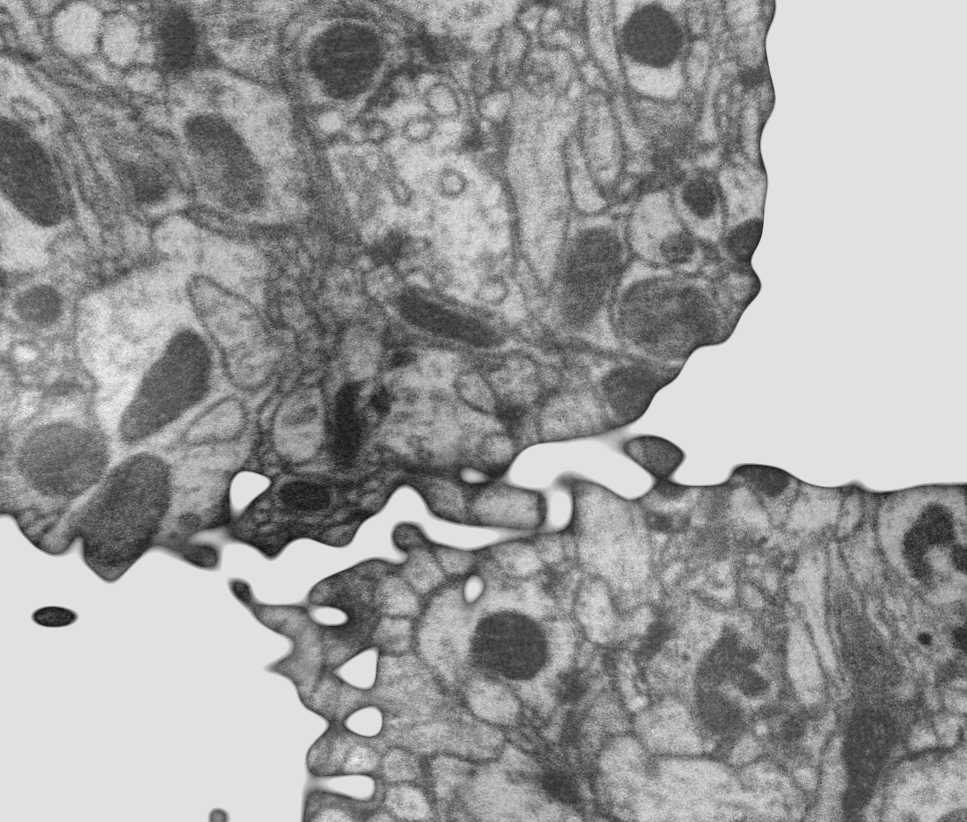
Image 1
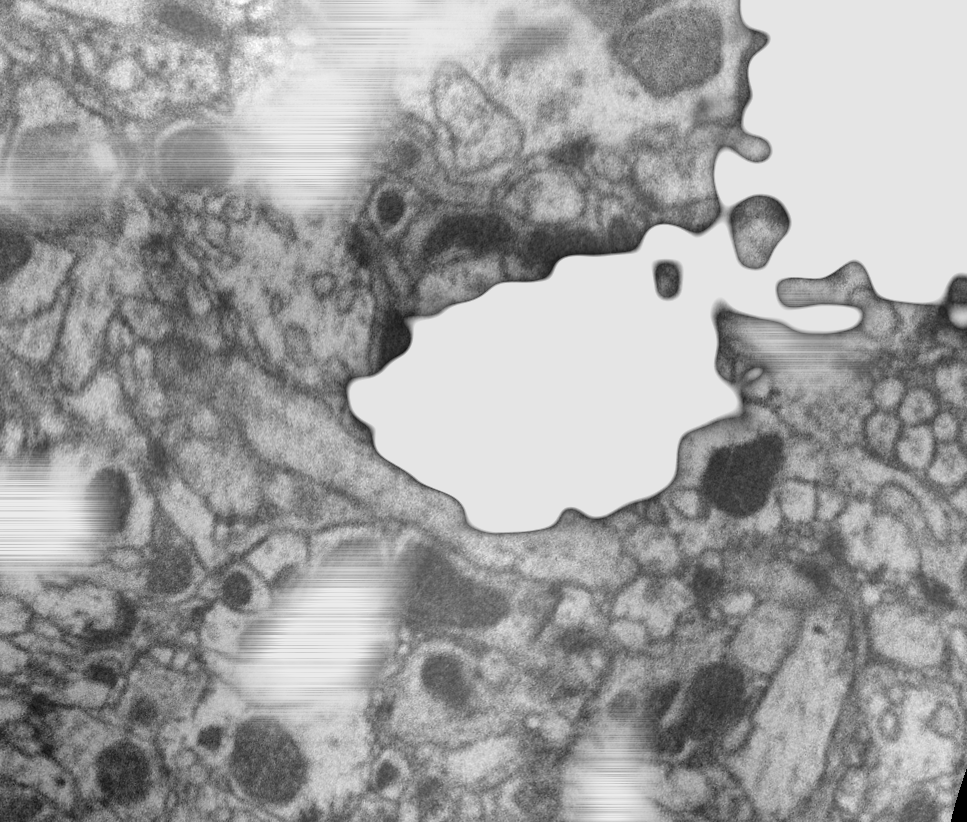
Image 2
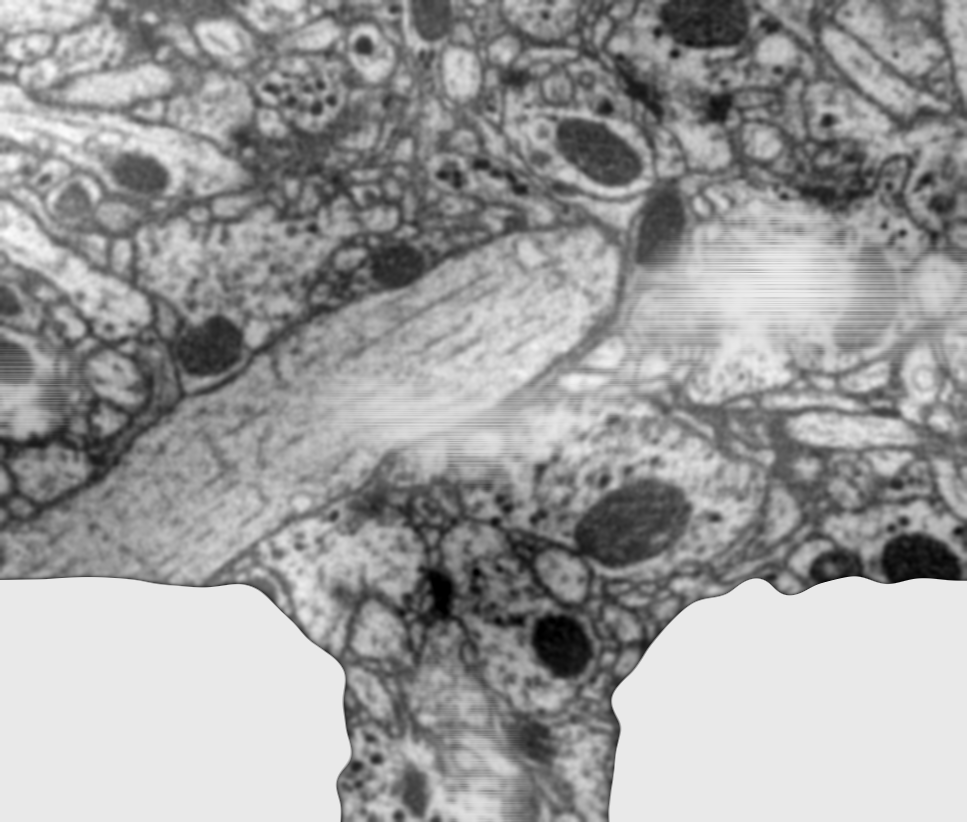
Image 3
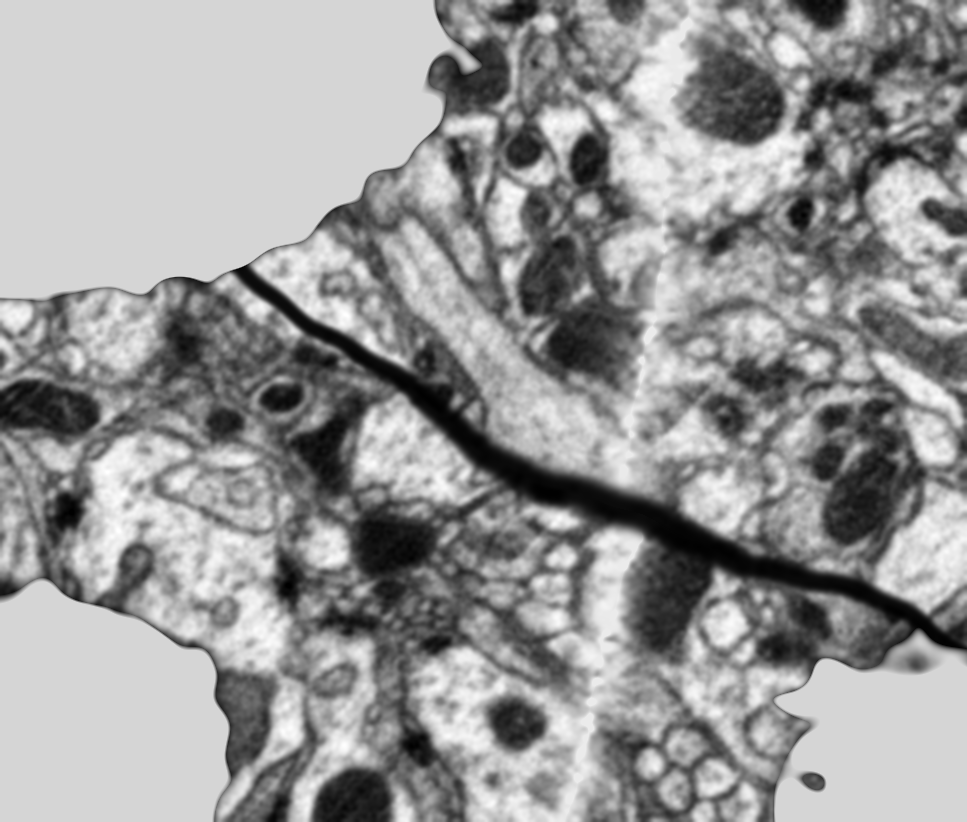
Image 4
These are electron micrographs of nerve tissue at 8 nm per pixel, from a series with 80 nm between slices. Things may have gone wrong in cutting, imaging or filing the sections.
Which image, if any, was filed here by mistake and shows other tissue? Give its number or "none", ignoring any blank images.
3

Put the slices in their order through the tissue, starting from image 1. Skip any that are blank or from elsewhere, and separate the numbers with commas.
1, 2, 4

